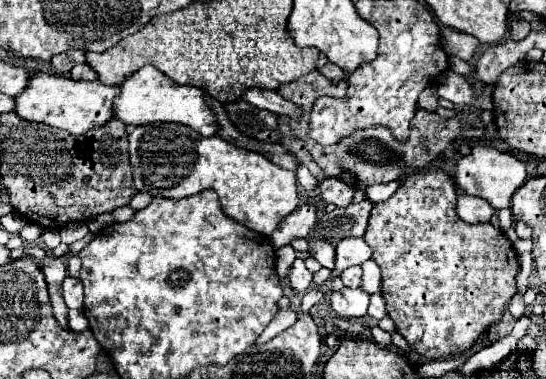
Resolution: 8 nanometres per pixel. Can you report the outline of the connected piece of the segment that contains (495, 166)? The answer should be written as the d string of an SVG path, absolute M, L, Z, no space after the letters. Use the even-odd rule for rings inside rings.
M477 145L471 149L469 155L461 157L457 161L457 171L455 171L455 185L465 191L467 195L475 195L481 197L485 201L489 201L495 209L503 209L511 205L511 197L515 195L515 191L525 183L527 173L525 173L525 163L515 159L509 153L497 151L493 147L483 147Z

